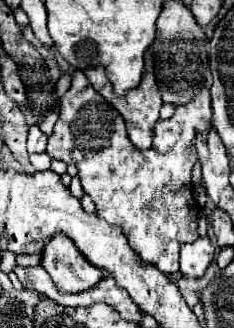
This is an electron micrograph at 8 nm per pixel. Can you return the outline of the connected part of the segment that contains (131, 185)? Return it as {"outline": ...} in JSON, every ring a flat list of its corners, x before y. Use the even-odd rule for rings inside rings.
{"outline":[[81,70,73,72,71,88,61,98,61,110,59,120,55,122,53,134,47,140,47,154,55,160,63,160,65,164,77,166,81,186,85,194,91,196,97,208,97,216,103,218,107,224,121,226,123,232,131,238,133,250,159,270,167,274,179,272,179,248,185,242,195,242,199,238,197,234,197,204,193,200,193,184,191,184,191,168,197,162,197,154,193,150,193,138,201,134,201,138,207,136,211,130,211,98,209,90,199,92,189,104,177,106,175,114,167,120,159,120,155,124,153,132,153,146,149,150,137,150,127,132,125,122,121,114,105,102,99,92,93,90,93,86,87,82,87,76]]}

